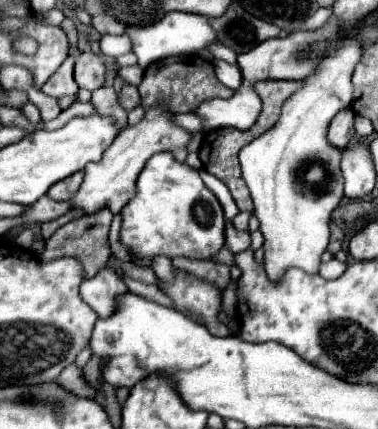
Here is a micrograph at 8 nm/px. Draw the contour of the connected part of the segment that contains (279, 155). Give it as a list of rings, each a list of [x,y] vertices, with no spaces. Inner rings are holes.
[[[344,38],[342,48],[326,56],[318,64],[318,70],[304,80],[304,88],[286,100],[280,120],[262,136],[246,144],[238,154],[242,178],[252,194],[254,216],[258,218],[264,236],[264,270],[272,282],[280,282],[290,268],[318,274],[320,258],[330,240],[328,226],[332,212],[344,196],[344,178],[340,172],[342,150],[330,146],[326,132],[334,114],[348,108],[352,102],[350,78],[360,56],[362,46],[356,40]]]

